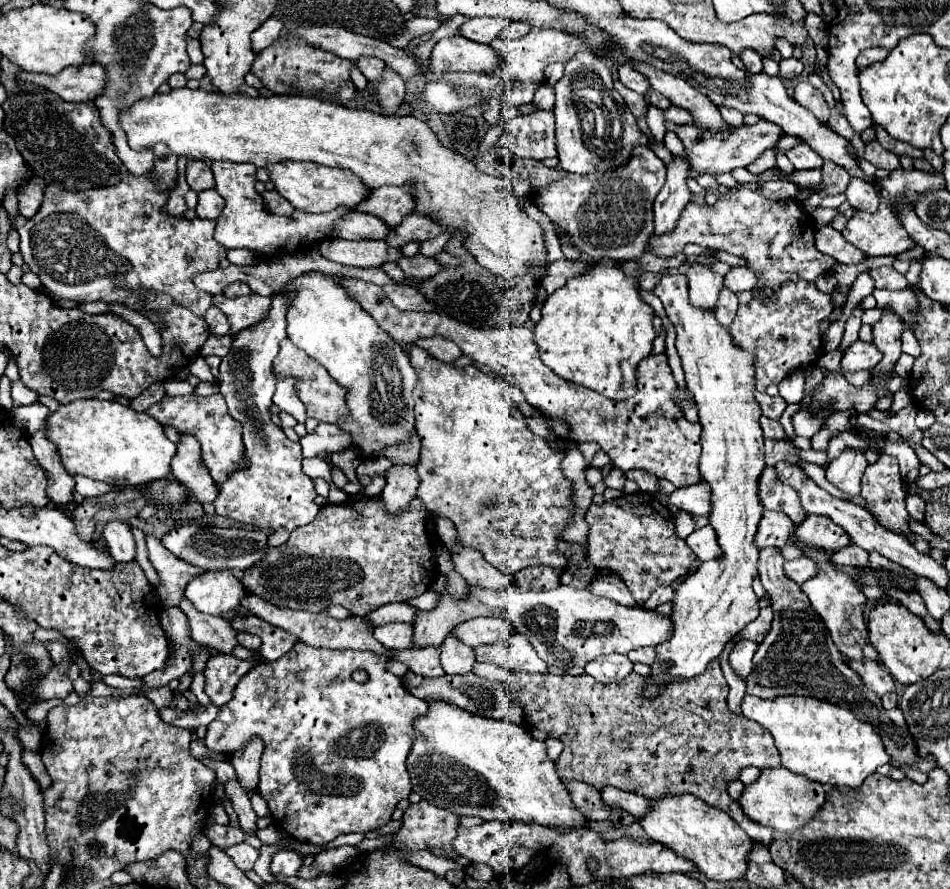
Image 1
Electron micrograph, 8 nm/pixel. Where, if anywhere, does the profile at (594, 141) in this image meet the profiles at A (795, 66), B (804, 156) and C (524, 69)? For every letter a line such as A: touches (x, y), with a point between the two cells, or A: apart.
A: apart
B: apart
C: touches (576, 53)

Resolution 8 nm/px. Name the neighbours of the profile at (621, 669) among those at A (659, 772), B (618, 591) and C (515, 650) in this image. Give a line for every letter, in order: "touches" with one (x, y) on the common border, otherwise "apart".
A: touches (610, 680)
B: apart
C: apart

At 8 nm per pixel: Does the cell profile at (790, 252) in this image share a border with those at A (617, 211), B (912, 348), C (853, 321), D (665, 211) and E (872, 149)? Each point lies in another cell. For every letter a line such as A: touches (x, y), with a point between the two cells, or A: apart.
A: touches (645, 242)
B: apart
C: apart
D: touches (676, 221)
E: apart

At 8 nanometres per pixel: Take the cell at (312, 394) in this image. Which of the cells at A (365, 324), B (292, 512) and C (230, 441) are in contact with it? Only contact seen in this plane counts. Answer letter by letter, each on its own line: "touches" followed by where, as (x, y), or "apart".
A: touches (328, 373)
B: touches (274, 359)
C: apart

